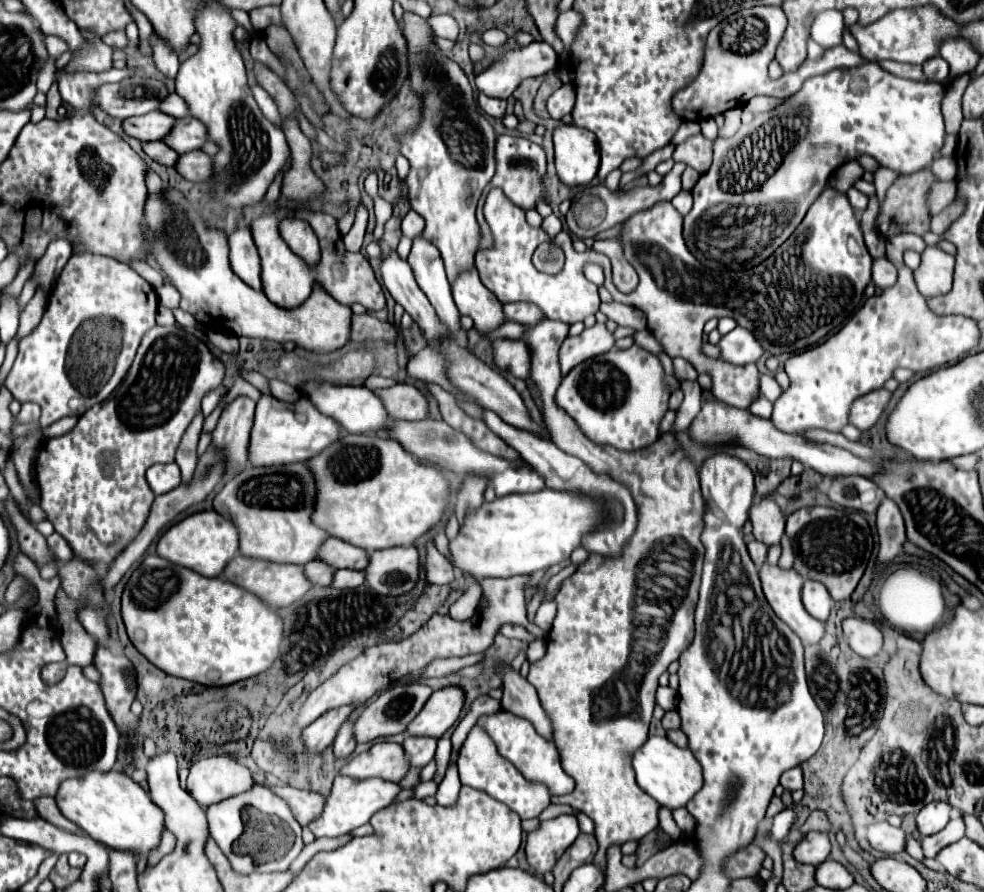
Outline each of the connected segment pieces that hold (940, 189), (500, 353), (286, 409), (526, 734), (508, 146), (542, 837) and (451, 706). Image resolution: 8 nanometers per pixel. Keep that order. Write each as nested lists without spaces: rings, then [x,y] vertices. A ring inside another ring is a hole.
[[[937,182],[937,184],[933,184],[933,188],[929,192],[929,210],[931,210],[931,216],[941,212],[953,200],[955,192],[957,192],[955,182]]]
[[[493,340],[491,342],[491,352],[493,352],[493,364],[499,370],[511,372],[515,378],[527,378],[529,376],[529,366],[531,360],[527,356],[527,348],[523,340]]]
[[[261,394],[255,410],[249,460],[253,466],[281,466],[291,462],[305,462],[337,442],[339,432],[341,426],[337,424],[337,420],[321,414],[307,396],[301,396],[297,402],[283,402],[269,394]]]
[[[499,710],[495,714],[489,716],[481,716],[477,720],[477,726],[481,726],[491,740],[495,742],[499,754],[503,758],[507,758],[529,782],[539,782],[543,784],[551,796],[563,796],[563,794],[571,794],[575,788],[573,778],[563,770],[561,760],[559,760],[559,752],[557,746],[549,740],[543,740],[531,722],[527,722],[525,718],[519,718],[507,710]]]
[[[499,136],[499,144],[495,148],[495,158],[497,158],[497,172],[495,172],[491,184],[487,184],[487,188],[483,190],[483,196],[477,206],[477,222],[485,222],[483,204],[485,204],[485,196],[489,194],[491,188],[501,188],[505,192],[505,196],[523,210],[535,208],[535,202],[539,198],[543,198],[543,194],[545,194],[543,184],[541,184],[541,178],[545,174],[545,150],[541,146],[537,146],[525,138]]]
[[[557,816],[553,820],[541,822],[535,832],[527,834],[527,862],[537,876],[553,870],[557,860],[579,836],[579,826],[575,816]]]
[[[455,686],[433,692],[433,696],[423,706],[423,710],[407,726],[407,734],[441,738],[459,718],[463,700],[465,700],[463,690],[455,688]]]

